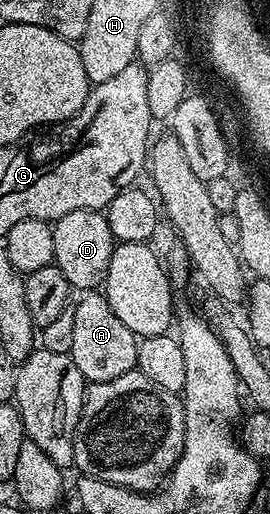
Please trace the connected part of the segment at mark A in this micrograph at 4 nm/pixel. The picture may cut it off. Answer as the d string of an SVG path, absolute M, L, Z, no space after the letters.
M92 290L81 296L84 297L80 301L77 299L72 308L74 346L70 355L74 366L82 370L85 381L93 384L122 378L122 374L136 368L138 338L119 320L118 314L110 310L110 302L99 291Z

